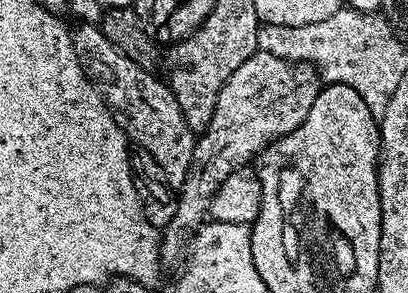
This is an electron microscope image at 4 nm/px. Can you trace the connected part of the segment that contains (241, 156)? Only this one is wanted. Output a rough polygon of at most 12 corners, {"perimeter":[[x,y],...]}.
{"perimeter":[[262,50],[228,76],[163,229],[159,259],[225,178],[305,125],[313,67]]}

